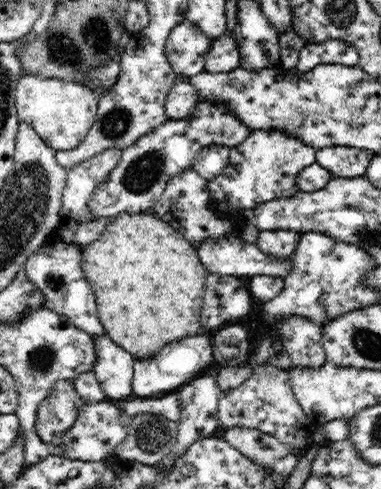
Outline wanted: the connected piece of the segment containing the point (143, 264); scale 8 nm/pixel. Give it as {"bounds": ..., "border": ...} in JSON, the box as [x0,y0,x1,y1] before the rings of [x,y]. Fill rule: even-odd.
{"bounds":[81,211,209,360],"border":[[[151,211],[138,214],[118,214],[110,218],[96,242],[83,246],[81,268],[86,281],[95,292],[99,320],[110,340],[137,360],[155,356],[168,343],[188,335],[202,334],[199,314],[204,300],[205,281],[209,272],[197,254],[196,248],[167,222]]]}

